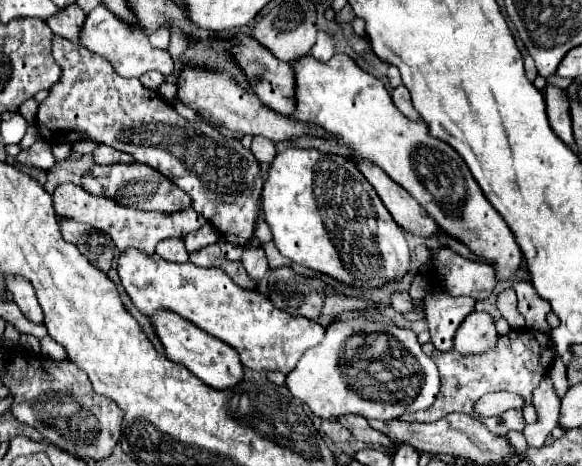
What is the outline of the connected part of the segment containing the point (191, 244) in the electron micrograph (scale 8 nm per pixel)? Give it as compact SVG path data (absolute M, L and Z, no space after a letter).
M206 223L202 229L198 229L194 233L188 233L184 237L184 243L186 243L186 251L188 253L196 253L202 247L206 247L210 243L216 243L216 241L218 241L218 233L214 233L214 229L210 229L210 223Z

